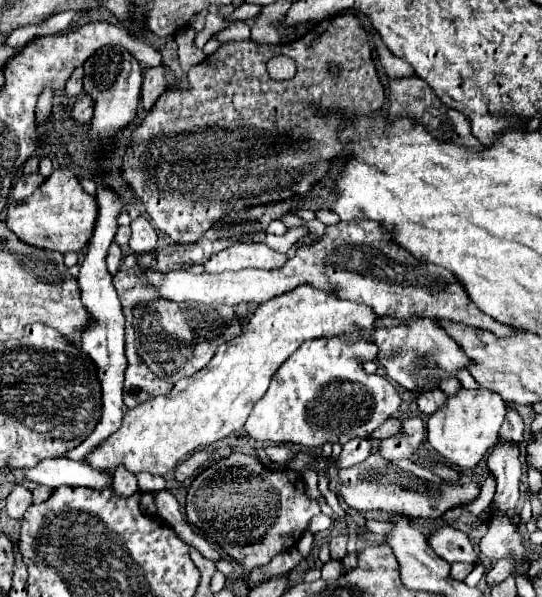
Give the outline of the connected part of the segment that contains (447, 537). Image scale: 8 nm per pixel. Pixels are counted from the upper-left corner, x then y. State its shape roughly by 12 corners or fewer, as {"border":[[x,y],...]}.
{"border":[[441,526],[427,542],[449,564],[483,564],[469,536]]}

